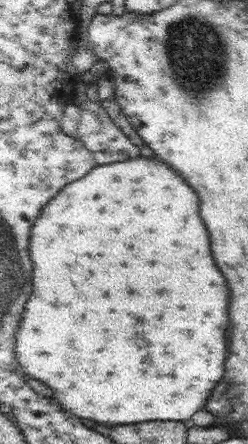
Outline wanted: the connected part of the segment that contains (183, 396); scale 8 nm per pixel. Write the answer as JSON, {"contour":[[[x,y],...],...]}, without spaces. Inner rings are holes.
{"contour":[[[142,157],[99,165],[90,175],[86,175],[86,179],[70,183],[70,187],[66,187],[66,191],[62,191],[62,195],[58,195],[58,199],[54,198],[54,203],[50,202],[50,207],[46,206],[42,211],[32,239],[36,267],[34,299],[30,299],[26,307],[26,319],[22,321],[22,331],[18,331],[18,361],[28,376],[52,387],[56,401],[60,401],[62,407],[66,407],[66,411],[72,415],[86,420],[94,419],[98,423],[110,423],[114,427],[146,421],[184,422],[206,407],[212,391],[224,379],[230,353],[228,329],[232,291],[228,287],[228,279],[214,259],[212,237],[200,215],[200,205],[200,195],[176,169],[158,159]]]}

